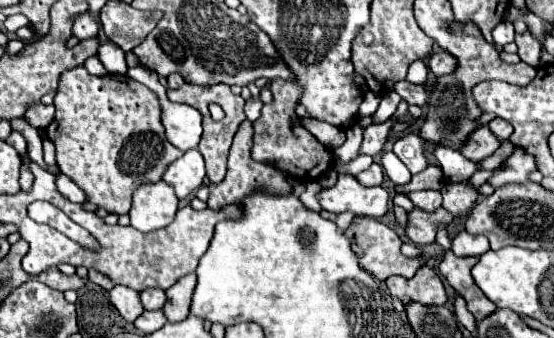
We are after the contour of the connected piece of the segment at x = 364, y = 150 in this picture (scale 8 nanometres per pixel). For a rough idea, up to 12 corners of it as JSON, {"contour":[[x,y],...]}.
{"contour":[[395,117],[363,131],[359,153],[383,153]]}

